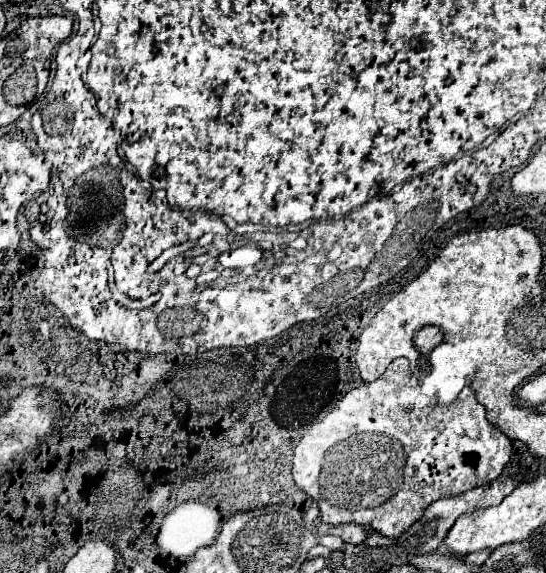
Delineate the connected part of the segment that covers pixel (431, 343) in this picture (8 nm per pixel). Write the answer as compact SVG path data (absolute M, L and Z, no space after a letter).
M423 326L415 336L415 346L419 348L419 352L429 352L437 344L441 344L441 340L443 340L443 332L437 326Z

